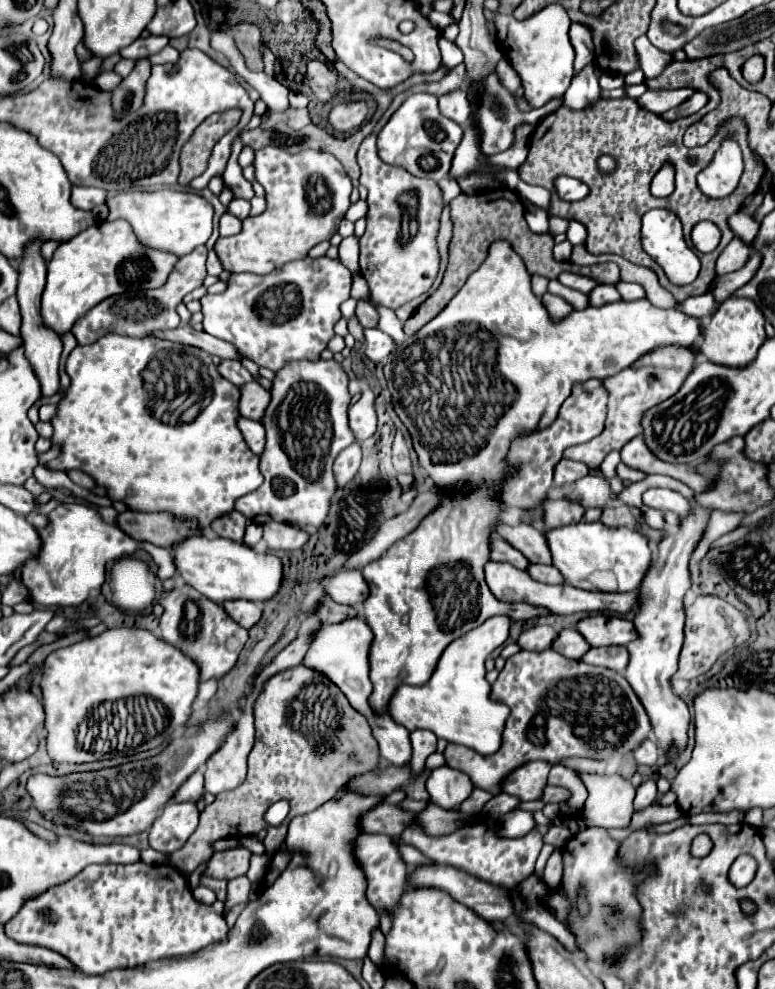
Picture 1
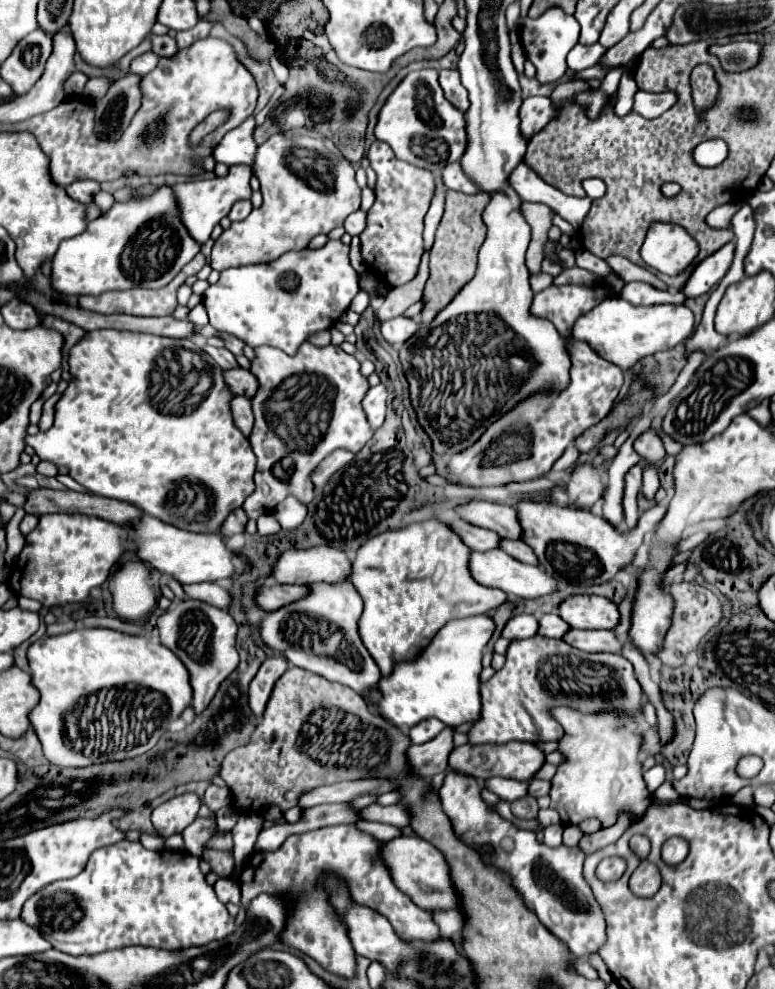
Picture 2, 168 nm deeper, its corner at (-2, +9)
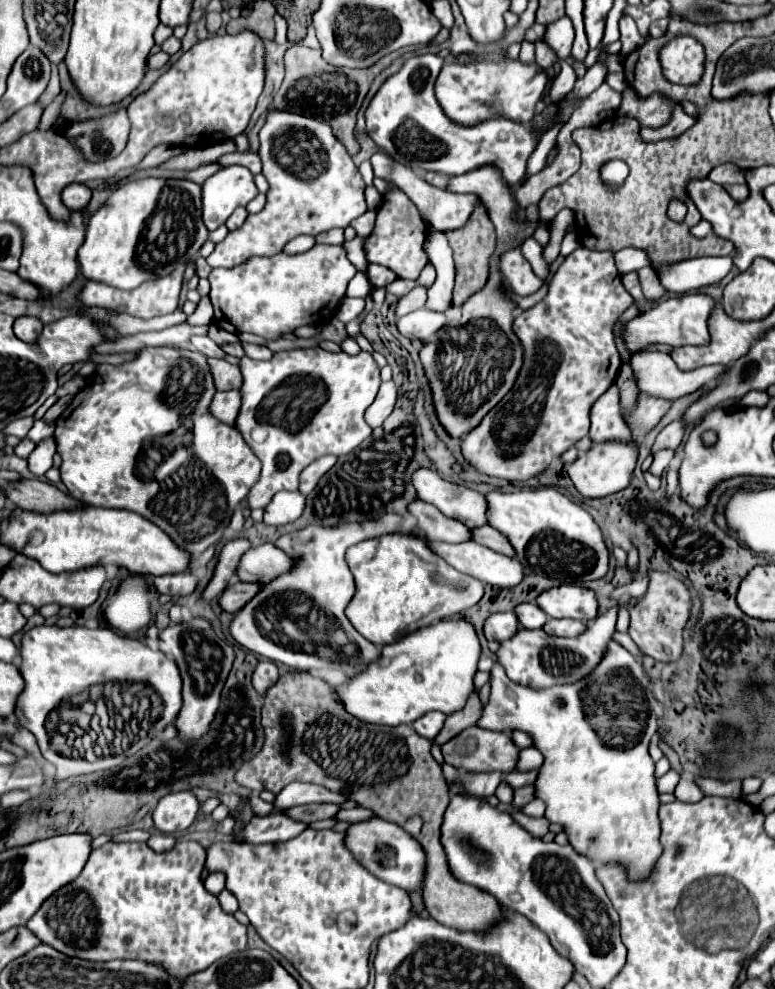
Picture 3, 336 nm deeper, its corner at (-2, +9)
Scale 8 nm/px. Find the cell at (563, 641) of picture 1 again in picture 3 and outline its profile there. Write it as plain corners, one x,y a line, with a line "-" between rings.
518,605
516,617
520,619
520,625
526,629
542,629
548,621
546,613
538,605

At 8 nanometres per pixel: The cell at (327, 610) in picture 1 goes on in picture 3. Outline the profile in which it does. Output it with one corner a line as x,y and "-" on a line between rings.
238,581
222,593
220,605
228,613
240,613
242,607
250,601
250,597
254,597
260,589
262,589
260,583
242,583
242,581

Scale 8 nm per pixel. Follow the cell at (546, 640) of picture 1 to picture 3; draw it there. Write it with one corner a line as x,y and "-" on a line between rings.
494,613
492,617
488,617
488,621
484,625
486,639
500,641
500,643
506,639
512,639
518,629
520,629
520,621
518,621
516,613

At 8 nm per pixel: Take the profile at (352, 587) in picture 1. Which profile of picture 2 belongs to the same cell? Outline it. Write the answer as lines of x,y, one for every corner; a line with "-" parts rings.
318,545
314,549
288,549
278,555
270,577
278,583
298,583
308,585
316,581
336,583
350,575
352,561
344,551
328,545

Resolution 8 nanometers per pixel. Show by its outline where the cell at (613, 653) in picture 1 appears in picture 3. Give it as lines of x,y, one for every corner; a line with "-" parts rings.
548,619
546,629
548,635
556,635
556,637
578,637
586,631
586,623
582,621
570,621
570,619

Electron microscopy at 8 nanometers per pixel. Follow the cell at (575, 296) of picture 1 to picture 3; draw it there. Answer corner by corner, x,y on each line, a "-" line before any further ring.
514,249
508,255
502,255
500,271
504,273
504,279
508,281
512,293
520,297
528,297
536,293
542,287
542,279
538,279
530,267
530,263
522,257
520,249

